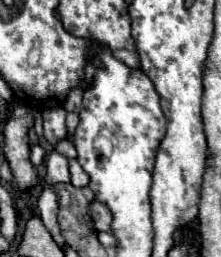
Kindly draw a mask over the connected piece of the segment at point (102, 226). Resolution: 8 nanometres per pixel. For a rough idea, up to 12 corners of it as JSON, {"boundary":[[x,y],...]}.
{"boundary":[[102,202],[90,206],[96,228],[112,232],[112,212]]}

